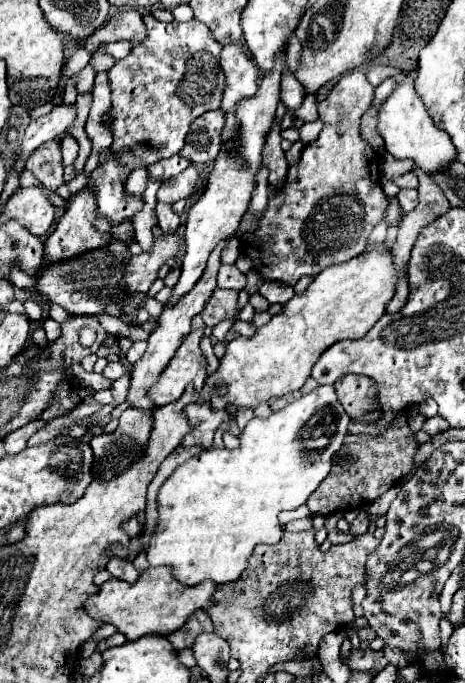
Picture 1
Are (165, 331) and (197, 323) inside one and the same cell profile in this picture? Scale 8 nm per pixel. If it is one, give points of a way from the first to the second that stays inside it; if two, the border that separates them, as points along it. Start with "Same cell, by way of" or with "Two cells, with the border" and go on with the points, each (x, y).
Two cells, with the border (153, 385), (158, 380), (160, 373), (176, 354), (176, 349), (182, 344), (183, 338), (190, 333), (192, 319), (200, 314)

